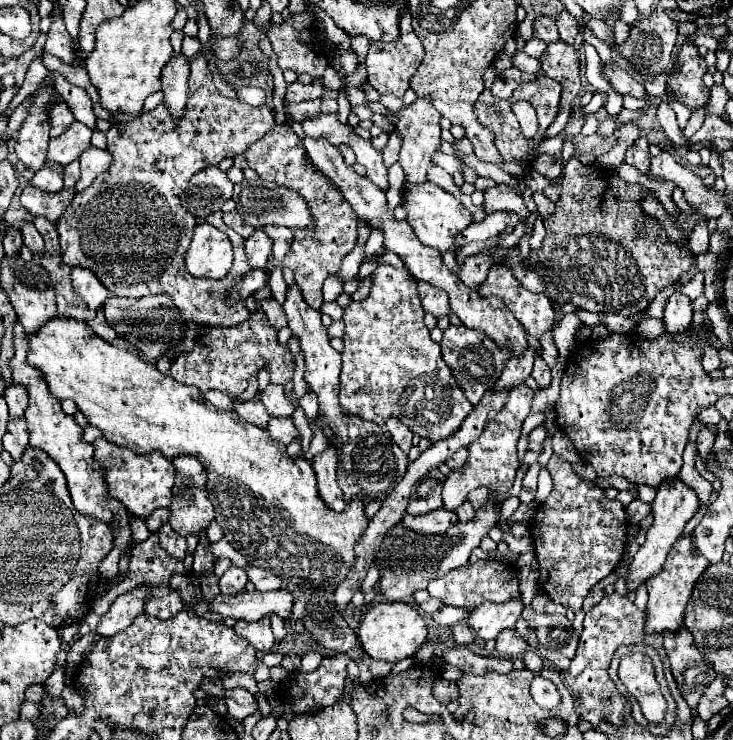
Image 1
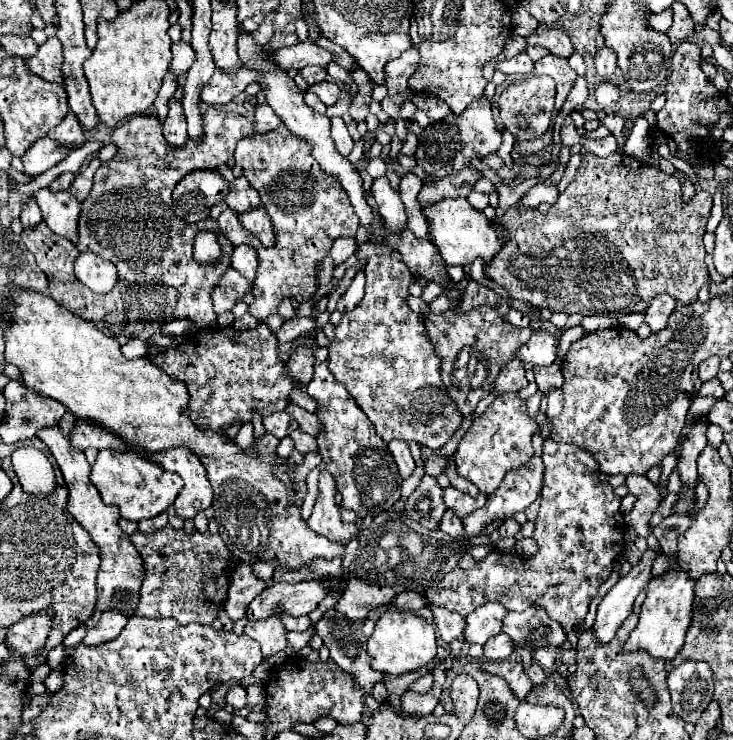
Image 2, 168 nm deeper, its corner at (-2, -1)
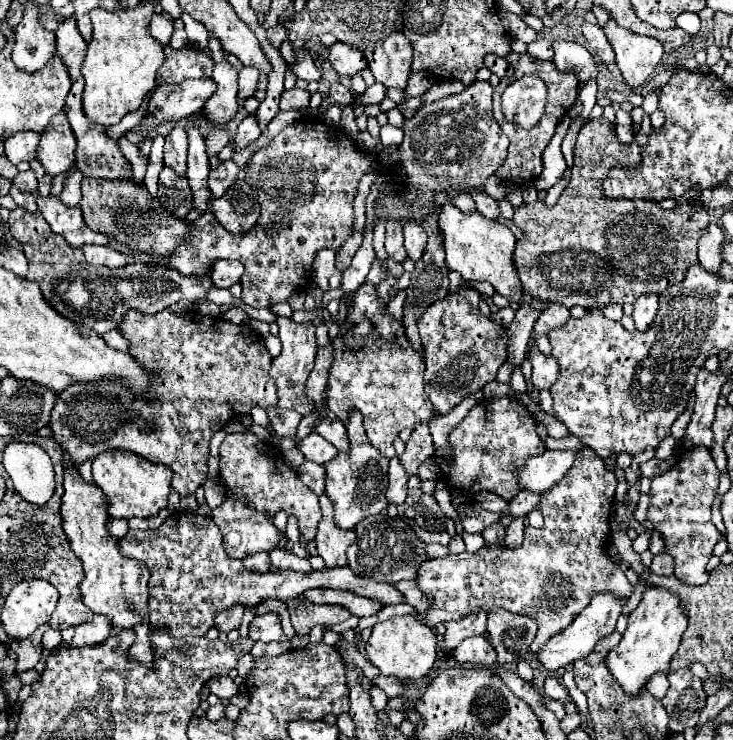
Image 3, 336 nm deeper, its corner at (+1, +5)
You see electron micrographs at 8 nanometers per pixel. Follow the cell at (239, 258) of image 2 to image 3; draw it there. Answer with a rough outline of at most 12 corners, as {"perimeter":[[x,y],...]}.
{"perimeter":[[217,259],[213,285],[231,287],[243,275],[241,261]]}

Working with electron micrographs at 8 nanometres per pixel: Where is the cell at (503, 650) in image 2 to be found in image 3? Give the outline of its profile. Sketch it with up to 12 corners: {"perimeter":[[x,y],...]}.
{"perimeter":[[485,635],[465,639],[455,651],[459,663],[491,667],[497,651]]}

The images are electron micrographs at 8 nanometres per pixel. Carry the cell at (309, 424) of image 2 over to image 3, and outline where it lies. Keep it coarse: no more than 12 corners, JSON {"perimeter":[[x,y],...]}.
{"perimeter":[[321,417],[315,431],[339,451],[349,451],[345,425]]}

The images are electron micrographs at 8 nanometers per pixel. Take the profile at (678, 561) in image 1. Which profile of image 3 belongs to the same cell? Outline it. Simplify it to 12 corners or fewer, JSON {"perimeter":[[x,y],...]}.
{"perimeter":[[649,585],[607,667],[627,695],[669,673],[687,615]]}

